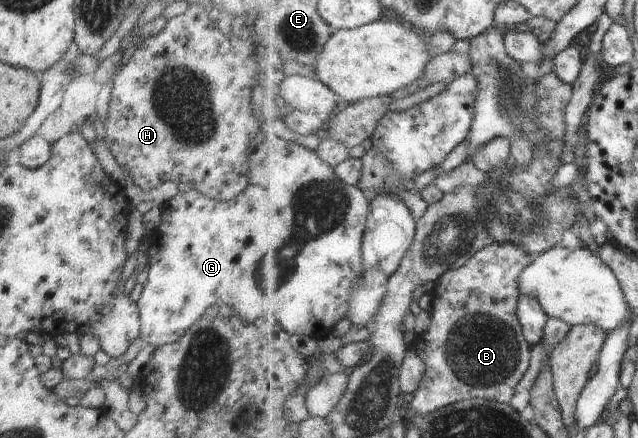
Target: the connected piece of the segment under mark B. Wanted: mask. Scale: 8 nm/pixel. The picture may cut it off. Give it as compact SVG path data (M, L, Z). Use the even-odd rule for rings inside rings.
M491 243L477 252L469 264L449 270L438 281L426 301L431 316L430 327L414 340L412 348L427 364L427 373L410 406L412 414L422 416L441 408L469 399L489 399L511 404L517 394L517 386L530 370L534 346L527 340L524 326L519 318L521 288L519 280L523 272L537 257L527 248L517 244Z

